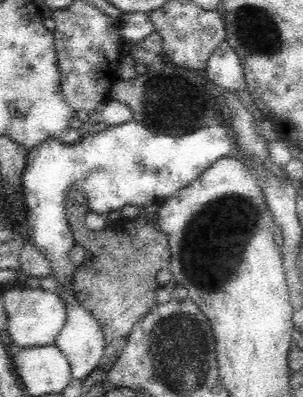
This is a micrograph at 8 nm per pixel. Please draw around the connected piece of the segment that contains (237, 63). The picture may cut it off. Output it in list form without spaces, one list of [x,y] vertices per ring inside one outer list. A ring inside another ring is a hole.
[[[226,39],[216,45],[207,62],[206,72],[215,85],[239,94],[239,99],[241,91],[247,91],[241,60]]]

